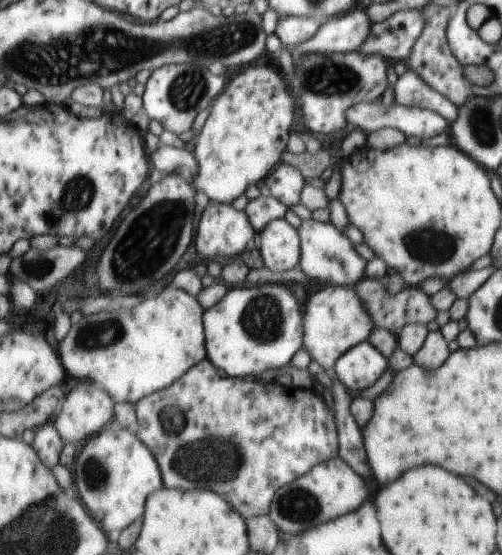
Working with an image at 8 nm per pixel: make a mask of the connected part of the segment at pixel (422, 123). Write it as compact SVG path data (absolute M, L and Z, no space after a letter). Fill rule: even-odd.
M380 100L373 102L358 102L349 106L345 110L345 123L350 123L351 128L358 128L362 130L367 136L370 132L375 132L379 128L393 128L393 130L399 130L401 134L406 136L433 136L433 134L441 134L445 128L447 128L447 122L443 120L442 115L435 114L434 111L429 109L420 109L408 106L397 106L392 103L387 106L383 106Z

